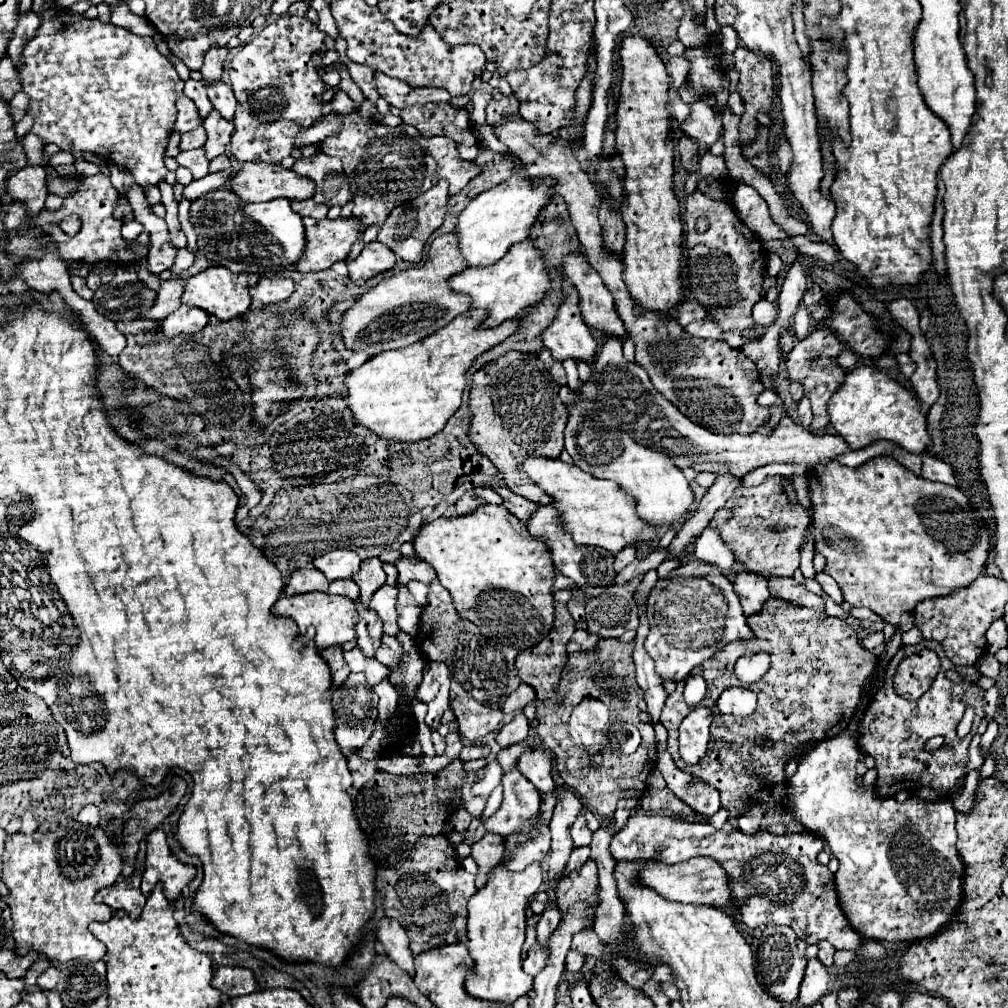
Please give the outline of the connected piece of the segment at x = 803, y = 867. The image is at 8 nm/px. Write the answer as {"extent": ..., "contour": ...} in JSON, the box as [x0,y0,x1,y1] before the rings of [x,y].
{"extent":[609,813,865,951],"contour":[[[639,813],[639,815],[629,817],[627,825],[617,835],[613,835],[609,849],[611,849],[611,855],[615,857],[615,861],[637,861],[637,859],[651,861],[653,857],[657,857],[657,861],[675,865],[675,863],[683,863],[683,861],[687,861],[691,857],[699,857],[699,855],[711,857],[729,875],[731,897],[737,901],[741,921],[747,927],[757,929],[757,927],[765,927],[769,923],[787,925],[809,945],[819,943],[821,939],[827,939],[837,949],[849,949],[849,951],[857,951],[863,945],[865,939],[861,935],[857,935],[857,931],[851,927],[851,923],[847,921],[845,913],[839,907],[835,881],[833,881],[829,867],[825,867],[817,861],[817,853],[825,849],[825,843],[821,837],[817,837],[815,833],[801,833],[801,835],[771,835],[771,833],[759,833],[757,835],[755,833],[755,835],[745,835],[743,831],[725,833],[723,829],[716,830],[715,828],[714,834],[712,834],[705,832],[708,826],[710,829],[708,824],[688,823],[668,816]]]}

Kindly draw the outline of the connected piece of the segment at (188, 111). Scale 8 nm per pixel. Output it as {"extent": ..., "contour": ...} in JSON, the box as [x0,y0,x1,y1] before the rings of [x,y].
{"extent":[173,95,201,135],"contour":[[[181,95],[177,101],[177,121],[173,125],[173,131],[181,135],[181,133],[187,133],[199,125],[201,125],[201,119],[197,115],[197,107],[193,105],[193,101],[189,97]]]}

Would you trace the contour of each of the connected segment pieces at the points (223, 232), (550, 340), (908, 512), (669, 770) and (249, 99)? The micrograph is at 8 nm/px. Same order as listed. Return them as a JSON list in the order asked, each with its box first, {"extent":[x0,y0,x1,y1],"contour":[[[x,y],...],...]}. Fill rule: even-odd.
[{"extent":[189,189,305,273],"contour":[[[217,189],[209,193],[209,197],[201,197],[193,203],[189,221],[191,219],[195,221],[199,251],[213,265],[221,265],[237,273],[277,273],[283,267],[297,263],[305,247],[301,217],[291,211],[291,203],[287,199],[273,199],[267,203],[243,203],[235,193],[227,189]]]},{"extent":[543,281,597,363],"contour":[[[565,281],[565,301],[561,303],[551,327],[543,333],[543,343],[555,361],[573,359],[591,363],[595,359],[597,343],[589,327],[585,327],[577,291],[569,281]]]},{"extent":[807,457,991,625],"contour":[[[875,457],[857,469],[851,469],[851,467],[839,465],[837,461],[831,461],[827,465],[817,465],[815,469],[811,469],[807,479],[809,479],[809,493],[811,493],[811,501],[813,501],[813,511],[815,511],[813,513],[813,525],[811,525],[811,533],[815,537],[815,551],[825,557],[825,569],[823,571],[837,581],[837,585],[843,591],[845,601],[851,603],[853,607],[867,607],[873,613],[877,613],[879,617],[883,617],[885,623],[897,625],[901,613],[913,611],[919,601],[935,599],[935,597],[947,597],[949,593],[953,593],[957,589],[969,587],[969,583],[973,583],[985,571],[989,551],[991,551],[991,535],[987,529],[987,519],[983,519],[971,507],[969,497],[963,491],[959,491],[957,487],[933,483],[933,481],[927,481],[923,477],[917,477],[915,473],[909,473],[909,469],[905,469],[901,463],[893,461],[893,457]]]},{"extent":[657,751,719,817],"contour":[[[667,751],[659,755],[657,769],[661,771],[667,787],[681,801],[685,801],[687,805],[697,809],[697,813],[711,817],[711,815],[715,815],[719,811],[719,795],[717,795],[717,791],[711,785],[707,785],[705,781],[699,781],[693,775],[681,771],[673,763],[673,759],[671,759],[671,755]]]},{"extent":[229,15,325,163],"contour":[[[281,15],[263,27],[245,47],[229,63],[229,79],[231,89],[237,97],[237,111],[235,111],[235,133],[231,137],[231,153],[235,161],[257,161],[257,163],[281,163],[281,159],[291,155],[295,137],[313,125],[315,119],[321,117],[321,95],[325,91],[323,81],[319,79],[315,65],[311,61],[315,51],[321,51],[325,43],[325,33],[317,29],[305,17]]]}]

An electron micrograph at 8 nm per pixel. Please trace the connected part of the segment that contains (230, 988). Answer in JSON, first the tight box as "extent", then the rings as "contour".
{"extent":[211,967,257,997],"contour":[[[219,967],[213,975],[211,985],[227,997],[249,995],[257,987],[253,973],[249,969],[239,969],[239,967]]]}

